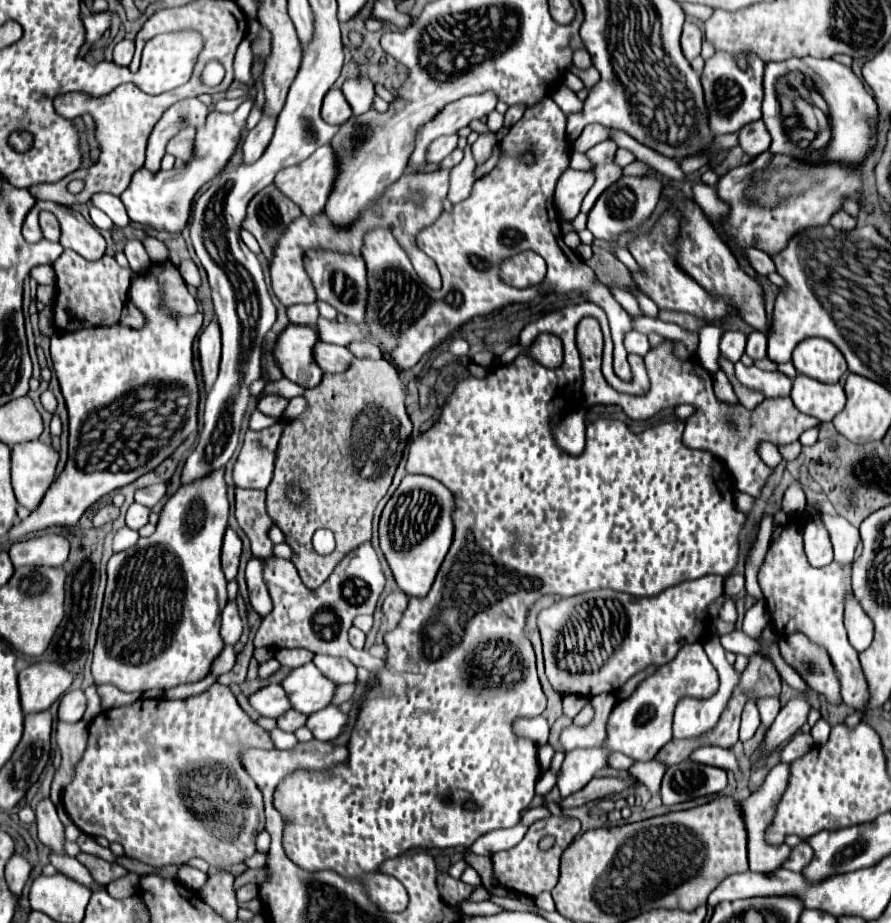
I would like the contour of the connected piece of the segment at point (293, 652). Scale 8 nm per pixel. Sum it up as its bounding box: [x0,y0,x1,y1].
[274,648,314,667]

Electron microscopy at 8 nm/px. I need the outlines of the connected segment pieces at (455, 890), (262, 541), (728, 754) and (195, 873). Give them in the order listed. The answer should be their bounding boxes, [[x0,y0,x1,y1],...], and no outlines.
[[438,875,476,905],[234,487,274,559],[690,747,736,771],[178,865,206,891]]

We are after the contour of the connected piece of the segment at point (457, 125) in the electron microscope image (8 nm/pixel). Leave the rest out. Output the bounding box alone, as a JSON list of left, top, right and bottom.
[408,93,498,173]

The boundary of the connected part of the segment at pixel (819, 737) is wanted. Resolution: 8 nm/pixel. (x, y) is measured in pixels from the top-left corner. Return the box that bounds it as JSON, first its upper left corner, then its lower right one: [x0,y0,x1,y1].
[812,721,830,745]

